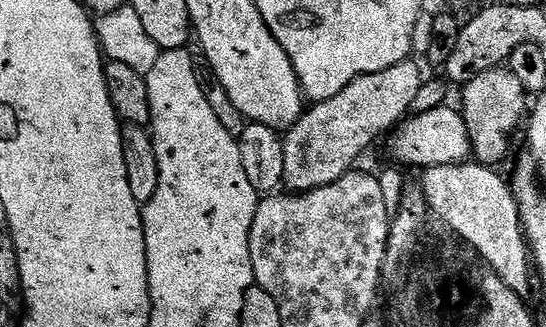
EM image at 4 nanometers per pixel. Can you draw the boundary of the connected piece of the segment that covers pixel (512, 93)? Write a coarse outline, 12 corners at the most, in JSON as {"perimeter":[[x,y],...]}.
{"perimeter":[[507,66],[462,85],[461,111],[474,159],[499,166],[479,128],[510,150],[524,123],[529,94]]}

